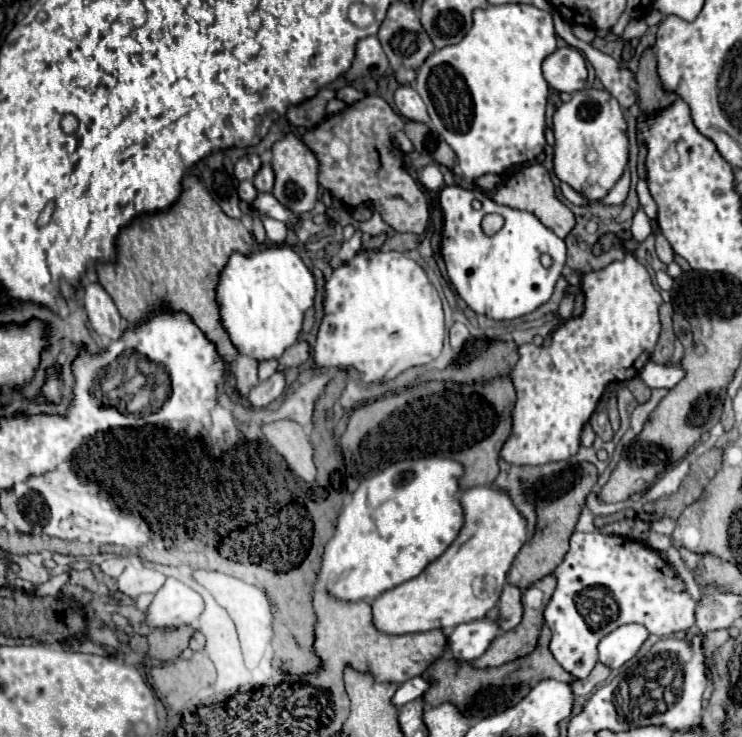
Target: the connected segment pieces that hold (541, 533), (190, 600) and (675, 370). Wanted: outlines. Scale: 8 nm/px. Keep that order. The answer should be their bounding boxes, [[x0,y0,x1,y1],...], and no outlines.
[[507,464,597,590],[145,578,203,628],[641,360,683,388]]

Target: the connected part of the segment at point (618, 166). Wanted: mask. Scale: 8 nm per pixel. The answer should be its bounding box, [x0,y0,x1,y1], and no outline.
[553,90,629,202]

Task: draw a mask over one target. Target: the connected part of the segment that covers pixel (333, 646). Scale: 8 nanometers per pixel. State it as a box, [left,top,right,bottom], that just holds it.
[281,582,447,714]

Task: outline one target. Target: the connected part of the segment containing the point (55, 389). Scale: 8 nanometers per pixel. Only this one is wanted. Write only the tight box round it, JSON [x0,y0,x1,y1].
[43,368,61,402]

